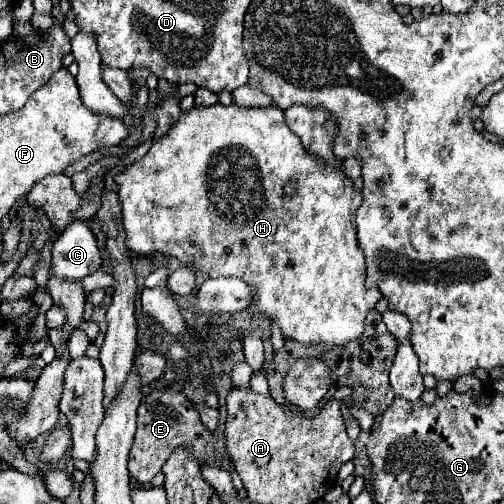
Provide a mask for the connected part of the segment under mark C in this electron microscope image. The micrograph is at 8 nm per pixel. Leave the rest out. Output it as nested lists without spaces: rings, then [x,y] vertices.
[[[74,220],[54,242],[52,274],[66,280],[82,280],[102,266],[98,240],[86,222]]]

